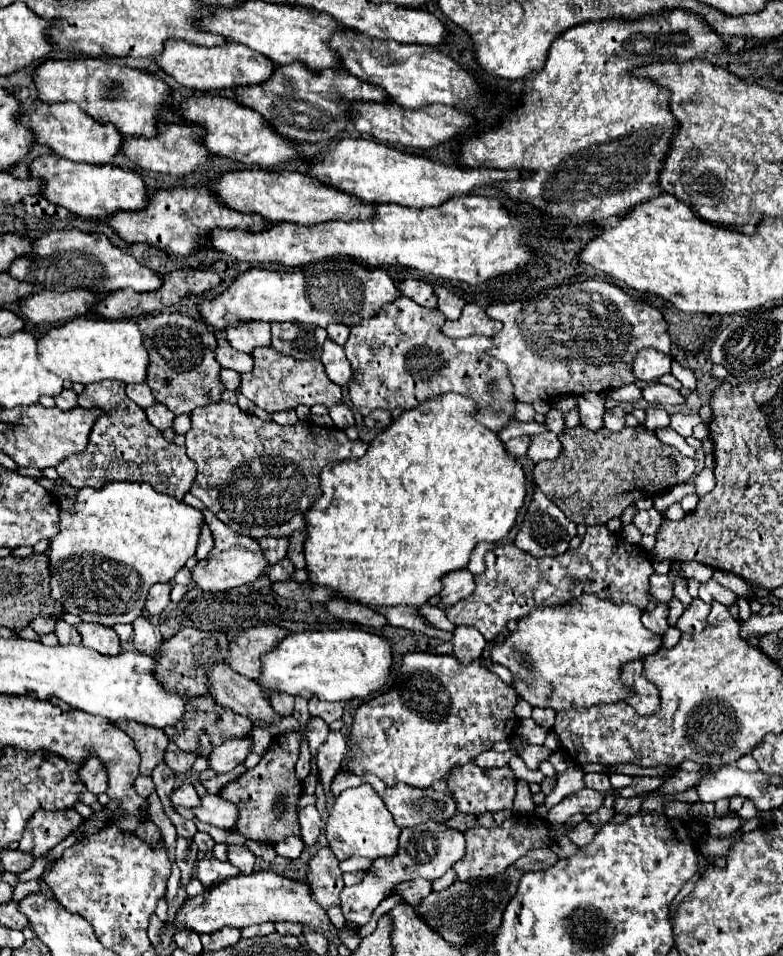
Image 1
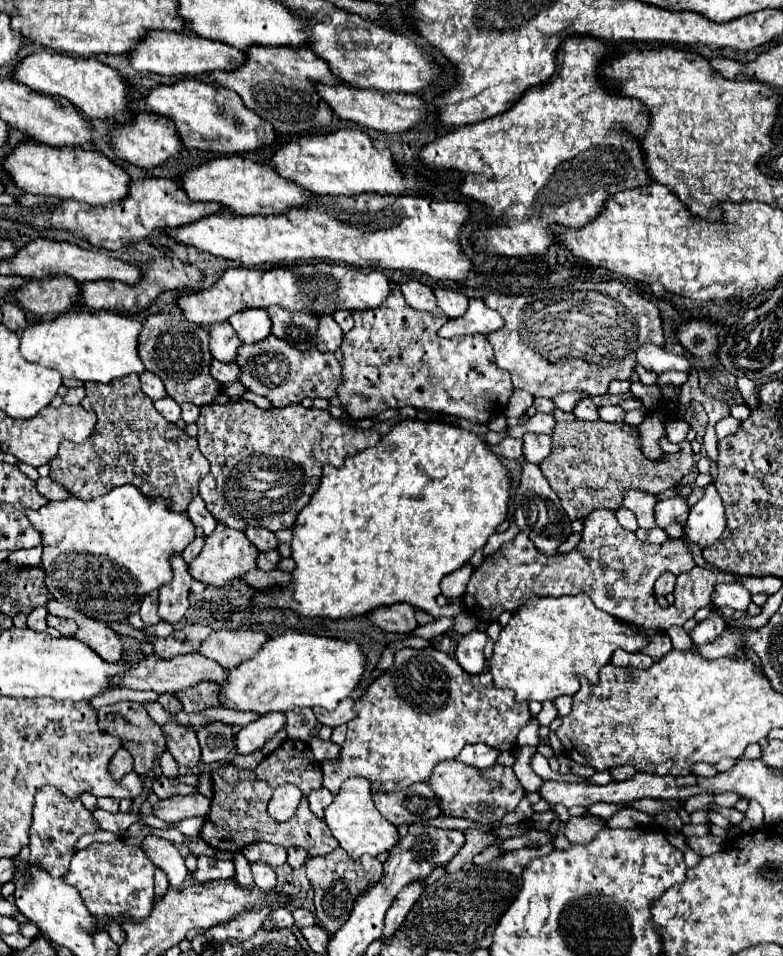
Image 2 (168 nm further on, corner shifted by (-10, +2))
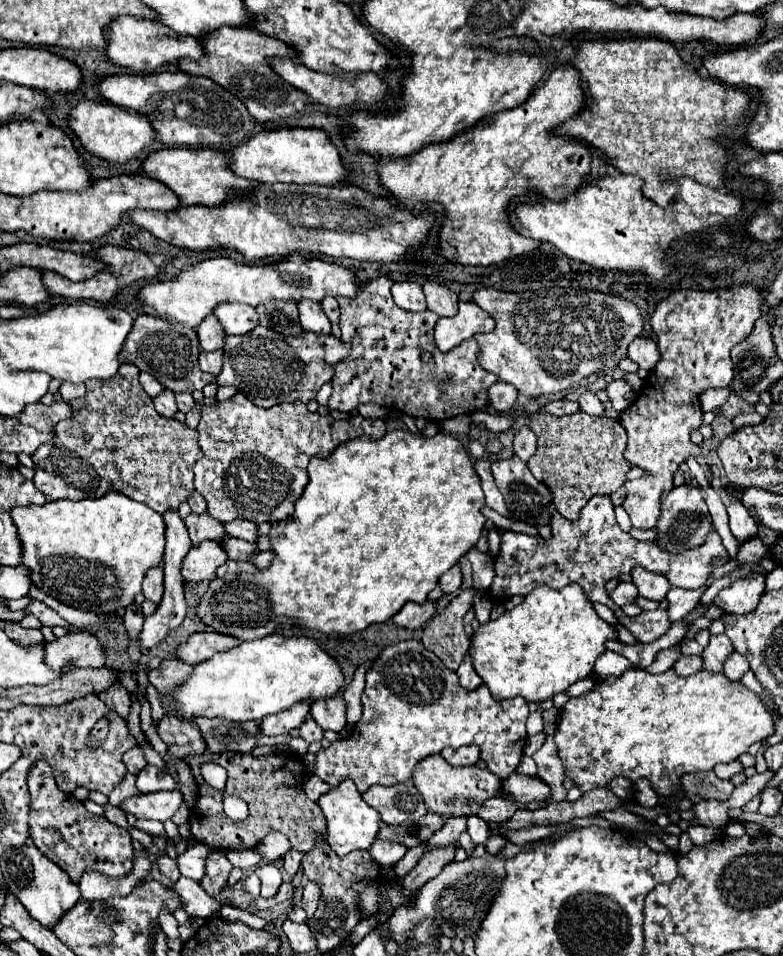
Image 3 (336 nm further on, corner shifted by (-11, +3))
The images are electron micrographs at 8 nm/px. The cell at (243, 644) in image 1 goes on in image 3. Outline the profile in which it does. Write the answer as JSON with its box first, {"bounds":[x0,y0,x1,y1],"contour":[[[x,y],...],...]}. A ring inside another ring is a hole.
{"bounds":[176,631,238,665],"contour":[[[214,631],[194,633],[188,637],[186,643],[178,645],[176,657],[182,659],[188,665],[202,663],[202,659],[210,659],[218,651],[228,651],[238,643],[238,639],[232,639],[230,635],[214,635]]]}

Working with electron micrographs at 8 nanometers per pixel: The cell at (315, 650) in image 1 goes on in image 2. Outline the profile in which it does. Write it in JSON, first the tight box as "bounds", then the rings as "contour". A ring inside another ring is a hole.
{"bounds":[219,630,367,714],"contour":[[[287,630],[285,634],[273,636],[267,640],[267,644],[261,648],[259,654],[255,654],[251,660],[243,662],[239,668],[229,668],[227,684],[221,686],[219,700],[225,704],[225,708],[233,710],[253,710],[259,714],[267,712],[285,712],[291,708],[313,708],[321,706],[327,710],[335,710],[337,704],[343,698],[349,698],[351,692],[361,684],[361,676],[367,668],[367,658],[355,640],[339,640],[329,636],[317,636],[317,634],[305,634],[299,630]]]}

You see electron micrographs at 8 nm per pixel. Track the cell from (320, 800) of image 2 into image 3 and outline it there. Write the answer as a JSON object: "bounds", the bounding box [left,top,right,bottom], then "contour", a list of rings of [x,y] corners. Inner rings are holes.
{"bounds":[304,775,330,801],"contour":[[[308,775],[306,781],[304,781],[304,793],[312,801],[318,801],[320,795],[324,795],[328,789],[330,789],[330,785],[324,783],[318,775]]]}

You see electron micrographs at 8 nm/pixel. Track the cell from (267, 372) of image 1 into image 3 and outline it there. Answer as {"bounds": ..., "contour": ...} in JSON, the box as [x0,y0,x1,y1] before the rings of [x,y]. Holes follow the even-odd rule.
{"bounds":[216,327,350,409],"contour":[[[254,327],[250,333],[226,337],[224,365],[216,377],[218,385],[232,385],[244,393],[254,405],[268,409],[276,403],[314,401],[318,389],[334,375],[336,365],[346,359],[350,347],[334,335],[304,331],[298,337],[286,337],[268,327]]]}

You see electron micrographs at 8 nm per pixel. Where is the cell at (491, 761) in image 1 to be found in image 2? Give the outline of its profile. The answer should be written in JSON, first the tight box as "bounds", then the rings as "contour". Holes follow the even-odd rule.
{"bounds":[457,744,501,768],"contour":[[[475,744],[475,746],[467,746],[461,756],[457,756],[459,762],[465,762],[469,766],[477,766],[477,768],[485,768],[485,766],[493,766],[499,758],[501,750],[497,752],[497,748],[485,746],[485,744]]]}

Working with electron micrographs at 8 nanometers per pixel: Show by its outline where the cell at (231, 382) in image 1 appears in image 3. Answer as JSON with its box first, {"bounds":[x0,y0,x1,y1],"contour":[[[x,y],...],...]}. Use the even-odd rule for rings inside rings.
{"bounds":[198,351,222,375],"contour":[[[200,351],[198,353],[198,363],[200,369],[210,373],[210,375],[218,375],[220,367],[222,367],[222,351]]]}

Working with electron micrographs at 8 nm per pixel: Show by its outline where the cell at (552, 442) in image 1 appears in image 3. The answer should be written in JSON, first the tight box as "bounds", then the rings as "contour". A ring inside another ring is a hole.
{"bounds":[514,427,536,461],"contour":[[[520,427],[514,431],[514,455],[522,461],[528,461],[536,451],[536,435],[528,427]]]}

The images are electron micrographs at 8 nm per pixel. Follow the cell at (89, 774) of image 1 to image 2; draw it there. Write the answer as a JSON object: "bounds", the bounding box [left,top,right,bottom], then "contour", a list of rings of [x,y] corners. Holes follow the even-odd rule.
{"bounds":[109,750,133,782],"contour":[[[117,750],[117,754],[111,758],[109,762],[109,774],[115,782],[119,782],[125,774],[129,774],[133,770],[133,760],[131,760],[131,754],[127,750]]]}

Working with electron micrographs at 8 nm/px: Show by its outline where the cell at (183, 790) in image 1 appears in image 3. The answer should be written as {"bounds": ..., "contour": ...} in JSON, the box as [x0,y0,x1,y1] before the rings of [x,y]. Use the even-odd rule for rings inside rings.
{"bounds":[136,765,178,793],"contour":[[[146,765],[136,775],[136,787],[140,789],[140,793],[154,793],[162,789],[178,789],[178,783],[164,767]]]}

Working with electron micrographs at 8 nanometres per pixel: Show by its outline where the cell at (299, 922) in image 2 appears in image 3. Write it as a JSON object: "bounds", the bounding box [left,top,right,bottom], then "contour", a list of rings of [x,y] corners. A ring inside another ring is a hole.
{"bounds":[302,881,320,919],"contour":[[[308,881],[304,885],[304,893],[302,893],[302,909],[308,913],[308,919],[314,915],[316,911],[316,905],[318,905],[318,899],[320,899],[320,885],[314,883],[314,881]]]}

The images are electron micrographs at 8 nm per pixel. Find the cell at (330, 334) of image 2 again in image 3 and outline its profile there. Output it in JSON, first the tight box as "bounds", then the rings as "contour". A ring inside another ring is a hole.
{"bounds":[298,301,330,333],"contour":[[[298,301],[298,321],[306,331],[316,331],[316,333],[330,333],[330,321],[324,315],[320,303],[312,303],[312,301]]]}

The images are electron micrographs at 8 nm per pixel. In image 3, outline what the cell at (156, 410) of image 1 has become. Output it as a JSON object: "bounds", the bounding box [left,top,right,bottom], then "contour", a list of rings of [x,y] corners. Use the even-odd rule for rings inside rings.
{"bounds":[154,389,178,417],"contour":[[[166,389],[162,395],[154,397],[154,407],[156,407],[156,411],[158,411],[160,415],[164,415],[164,417],[174,417],[174,413],[178,411],[176,401],[174,401],[174,393]]]}

